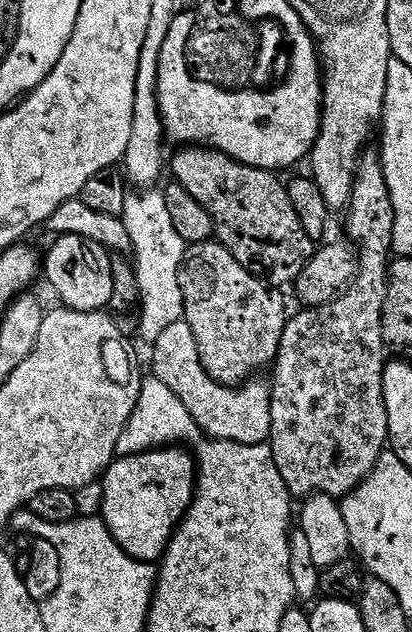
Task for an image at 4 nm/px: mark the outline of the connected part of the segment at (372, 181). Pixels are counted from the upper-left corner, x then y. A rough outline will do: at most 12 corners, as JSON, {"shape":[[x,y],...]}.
{"shape":[[366,157],[352,288],[294,313],[271,377],[292,497],[344,499],[386,453],[396,214]]}

